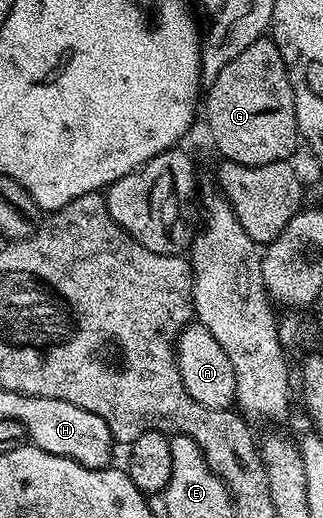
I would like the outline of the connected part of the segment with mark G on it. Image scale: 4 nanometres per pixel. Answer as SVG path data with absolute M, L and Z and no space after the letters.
M269 36L244 47L244 51L216 75L216 83L209 85L204 93L204 113L205 109L210 137L227 161L241 165L290 161L300 146L290 71Z

